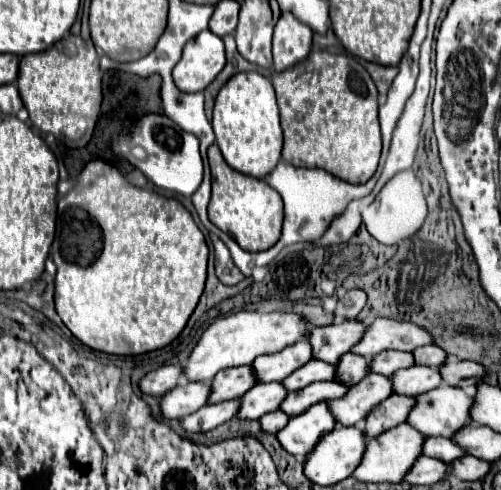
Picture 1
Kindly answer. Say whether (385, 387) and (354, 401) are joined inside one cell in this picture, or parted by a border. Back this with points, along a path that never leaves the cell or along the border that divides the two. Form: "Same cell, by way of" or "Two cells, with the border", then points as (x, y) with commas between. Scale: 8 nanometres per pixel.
Same cell, by way of (369, 394)

